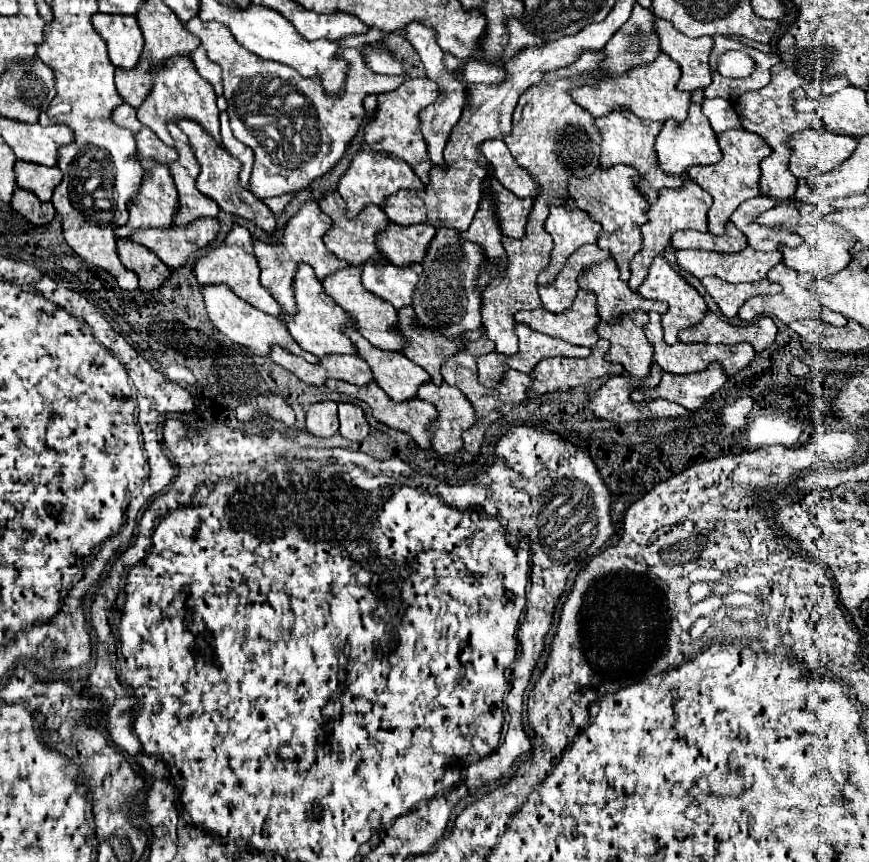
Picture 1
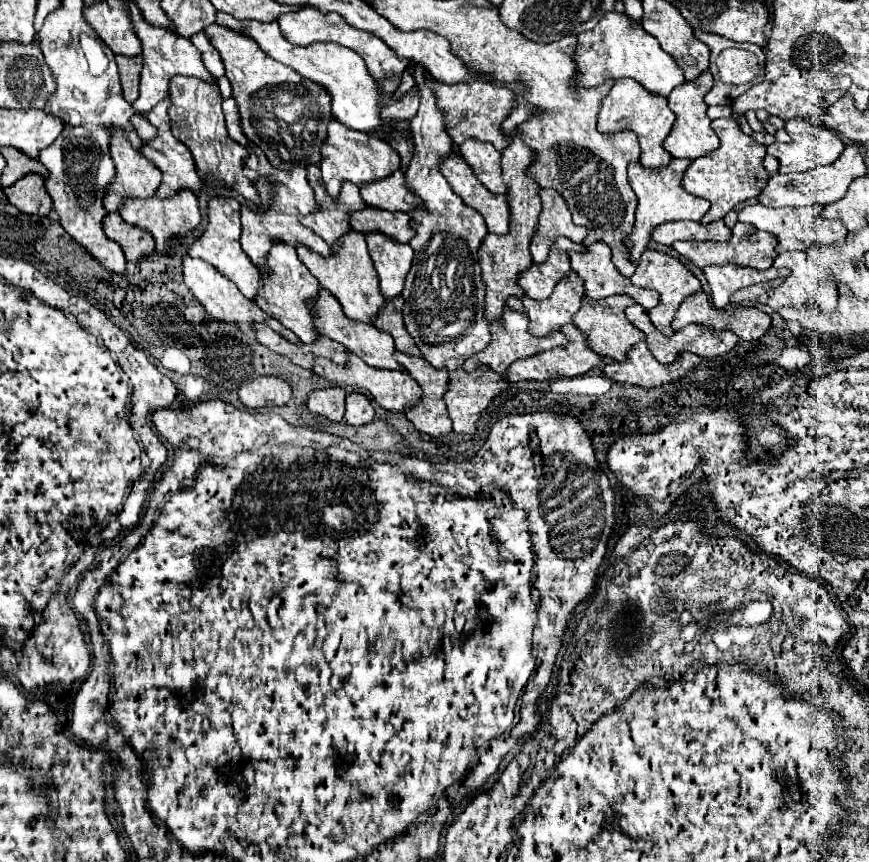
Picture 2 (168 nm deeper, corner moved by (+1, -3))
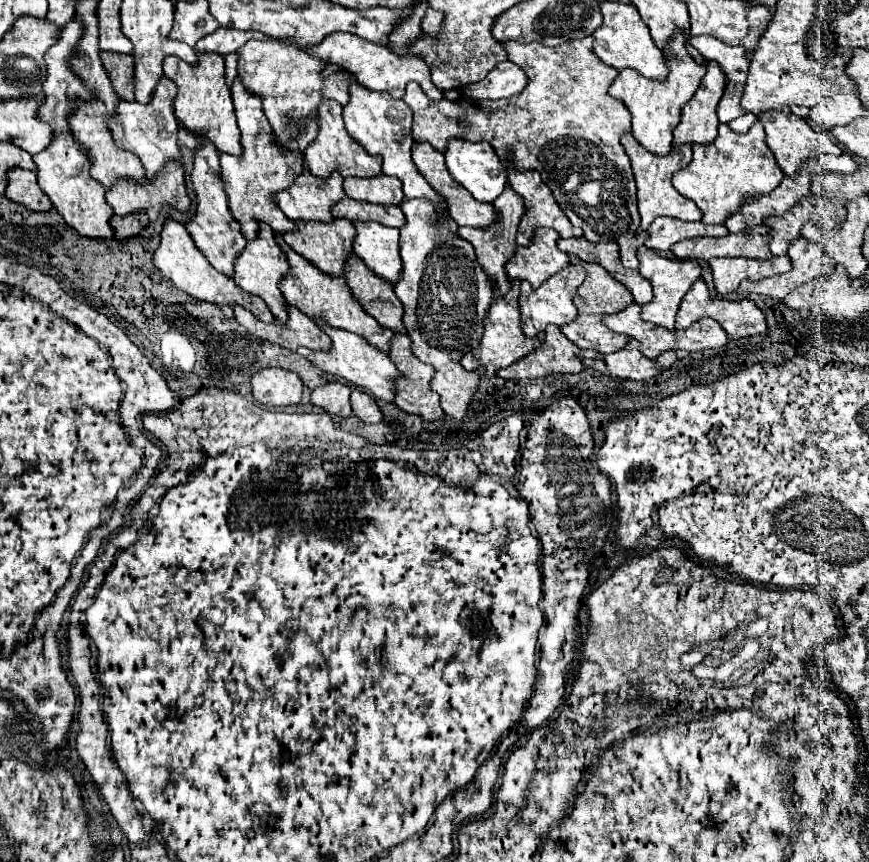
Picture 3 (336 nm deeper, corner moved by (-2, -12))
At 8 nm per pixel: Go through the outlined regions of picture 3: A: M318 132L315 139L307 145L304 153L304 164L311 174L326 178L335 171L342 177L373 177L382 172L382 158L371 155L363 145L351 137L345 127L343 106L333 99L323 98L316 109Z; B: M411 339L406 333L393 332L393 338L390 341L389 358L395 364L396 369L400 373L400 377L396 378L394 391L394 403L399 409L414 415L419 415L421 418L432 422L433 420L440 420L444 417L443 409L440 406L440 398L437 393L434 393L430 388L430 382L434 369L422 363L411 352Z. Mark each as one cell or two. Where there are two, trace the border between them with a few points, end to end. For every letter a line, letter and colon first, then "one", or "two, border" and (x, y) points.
A: one
B: one

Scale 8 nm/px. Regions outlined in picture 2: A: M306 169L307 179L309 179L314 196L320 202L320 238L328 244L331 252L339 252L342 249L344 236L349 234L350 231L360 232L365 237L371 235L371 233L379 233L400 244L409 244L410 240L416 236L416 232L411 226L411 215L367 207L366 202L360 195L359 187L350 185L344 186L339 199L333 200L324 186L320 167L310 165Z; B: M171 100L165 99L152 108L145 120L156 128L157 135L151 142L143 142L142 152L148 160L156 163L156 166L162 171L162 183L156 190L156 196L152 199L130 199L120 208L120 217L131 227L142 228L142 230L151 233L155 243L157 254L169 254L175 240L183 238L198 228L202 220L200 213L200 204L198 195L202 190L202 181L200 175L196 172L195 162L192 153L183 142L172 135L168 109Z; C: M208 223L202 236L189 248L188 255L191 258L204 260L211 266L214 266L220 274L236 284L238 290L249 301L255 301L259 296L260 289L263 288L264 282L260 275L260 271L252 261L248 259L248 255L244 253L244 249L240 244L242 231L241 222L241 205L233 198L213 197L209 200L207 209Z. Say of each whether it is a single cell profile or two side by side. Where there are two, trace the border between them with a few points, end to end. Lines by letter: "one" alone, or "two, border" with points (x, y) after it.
A: two, border (366, 207), (354, 212), (350, 216), (351, 230)
B: two, border (155, 196), (163, 199), (170, 197), (180, 190), (188, 190), (197, 197)
C: one

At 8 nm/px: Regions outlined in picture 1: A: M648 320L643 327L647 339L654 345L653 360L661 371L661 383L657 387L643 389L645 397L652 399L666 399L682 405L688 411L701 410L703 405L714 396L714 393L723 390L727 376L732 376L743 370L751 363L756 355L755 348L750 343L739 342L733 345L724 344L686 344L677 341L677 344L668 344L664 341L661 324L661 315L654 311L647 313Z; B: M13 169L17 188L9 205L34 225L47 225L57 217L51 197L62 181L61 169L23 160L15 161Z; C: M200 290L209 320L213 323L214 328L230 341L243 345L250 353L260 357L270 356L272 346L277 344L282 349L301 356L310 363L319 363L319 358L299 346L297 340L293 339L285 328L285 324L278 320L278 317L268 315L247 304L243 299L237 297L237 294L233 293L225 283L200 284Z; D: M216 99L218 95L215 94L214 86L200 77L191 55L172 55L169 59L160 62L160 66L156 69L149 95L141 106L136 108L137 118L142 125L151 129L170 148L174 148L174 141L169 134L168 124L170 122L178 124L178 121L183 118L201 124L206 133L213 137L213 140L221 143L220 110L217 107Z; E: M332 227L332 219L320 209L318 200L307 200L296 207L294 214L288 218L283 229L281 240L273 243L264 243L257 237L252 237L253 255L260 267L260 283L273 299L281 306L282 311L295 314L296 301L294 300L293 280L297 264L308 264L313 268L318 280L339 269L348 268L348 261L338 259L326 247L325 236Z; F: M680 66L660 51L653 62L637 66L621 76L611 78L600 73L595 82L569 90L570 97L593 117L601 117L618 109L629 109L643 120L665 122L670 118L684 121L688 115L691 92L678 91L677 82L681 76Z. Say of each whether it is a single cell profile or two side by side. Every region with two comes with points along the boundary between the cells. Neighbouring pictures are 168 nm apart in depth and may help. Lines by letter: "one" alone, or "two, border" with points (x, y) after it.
A: two, border (663, 370), (689, 374), (716, 362), (726, 376)
B: two, border (17, 187), (26, 188), (34, 192), (42, 200), (50, 201)
C: one
D: one
E: one
F: one

